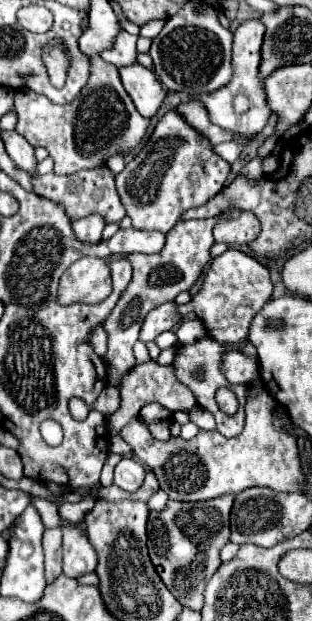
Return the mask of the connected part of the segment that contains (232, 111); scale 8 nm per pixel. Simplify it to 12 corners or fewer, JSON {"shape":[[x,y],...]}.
{"shape":[[262,20],[234,32],[232,80],[200,94],[212,124],[252,138],[270,110],[258,78]]}

